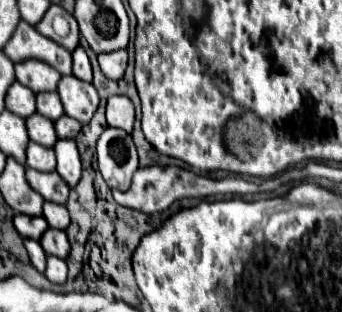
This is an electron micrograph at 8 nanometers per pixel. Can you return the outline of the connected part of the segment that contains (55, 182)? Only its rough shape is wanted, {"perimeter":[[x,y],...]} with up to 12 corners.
{"perimeter":[[28,169],[28,183],[46,201],[68,201],[70,185],[56,171]]}

